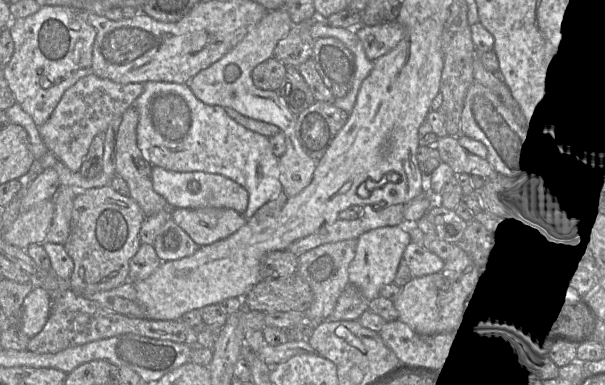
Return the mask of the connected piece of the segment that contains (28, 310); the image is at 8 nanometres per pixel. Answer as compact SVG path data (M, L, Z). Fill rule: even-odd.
M34 286L22 304L19 329L29 338L44 328L50 312L49 292L41 286Z

